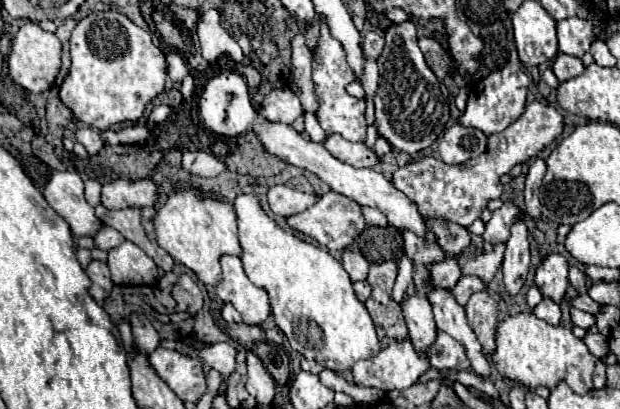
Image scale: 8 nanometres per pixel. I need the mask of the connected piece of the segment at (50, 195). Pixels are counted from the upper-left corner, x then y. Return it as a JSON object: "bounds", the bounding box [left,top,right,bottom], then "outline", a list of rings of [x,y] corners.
{"bounds":[43,172,101,236],"outline":[[[53,172],[43,188],[43,196],[69,222],[73,236],[95,236],[101,228],[83,196],[83,180],[77,172]]]}

